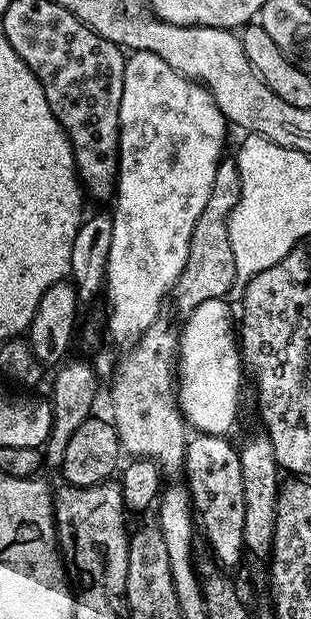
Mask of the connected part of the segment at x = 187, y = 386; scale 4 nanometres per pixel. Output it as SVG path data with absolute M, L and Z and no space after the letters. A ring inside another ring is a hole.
M227 298L211 299L210 301L202 301L202 305L198 305L198 309L194 309L191 315L183 320L180 328L180 349L178 352L178 398L180 401L180 412L184 415L187 426L189 428L197 427L195 430L202 435L222 435L227 436L228 430L236 423L236 414L240 411L240 371L242 375L242 356L238 346L238 327L234 322L234 307L228 304Z

